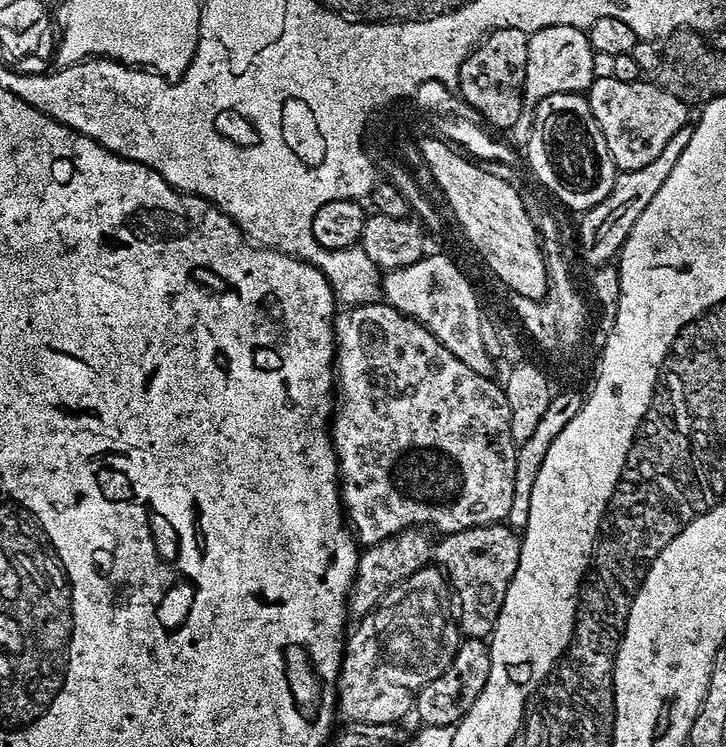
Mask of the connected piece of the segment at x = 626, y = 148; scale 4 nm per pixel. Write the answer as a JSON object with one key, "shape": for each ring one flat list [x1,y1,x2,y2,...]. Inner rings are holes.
{"shape":[[600,74,586,91,590,110,594,110,598,126,602,126,602,138,606,138,610,158,614,158,620,172,647,166,653,158,658,158,671,136,689,123,688,108,679,100,681,97,666,91,659,83,647,84,646,80,622,82,611,74]]}

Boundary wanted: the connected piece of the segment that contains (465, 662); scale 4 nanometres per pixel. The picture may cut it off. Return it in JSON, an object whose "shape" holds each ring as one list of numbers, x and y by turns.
{"shape":[[480,638,465,639,447,670,415,693,414,716,421,720,421,725,451,729,459,724,460,719,470,710,470,706,474,706,478,694,482,694,482,686,486,686,486,678,490,678,488,644]]}

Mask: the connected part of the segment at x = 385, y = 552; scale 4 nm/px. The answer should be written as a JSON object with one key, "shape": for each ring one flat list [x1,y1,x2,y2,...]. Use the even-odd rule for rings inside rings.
{"shape":[[419,527,407,528,399,535,387,537,377,544,367,545,359,553,356,563,356,579,353,580,352,590,348,594,347,611,351,615,353,612,353,617,367,616,395,584,410,578,410,574,414,574,432,560,433,541,428,540,427,534,429,535,427,531]]}

